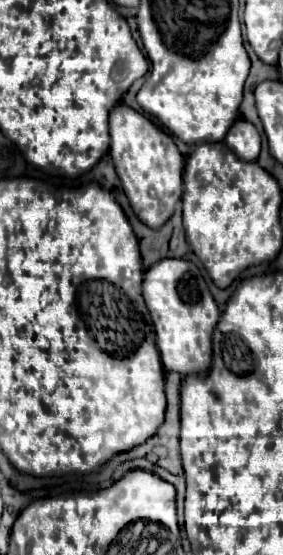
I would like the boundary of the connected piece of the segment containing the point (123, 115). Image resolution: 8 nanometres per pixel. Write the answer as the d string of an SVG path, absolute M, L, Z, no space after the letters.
M117 104L109 114L109 134L111 134L111 158L117 176L123 184L123 192L137 218L149 228L161 228L173 214L175 204L183 194L183 156L177 150L171 136L167 136L159 126L155 126L141 112L129 108L127 104Z

